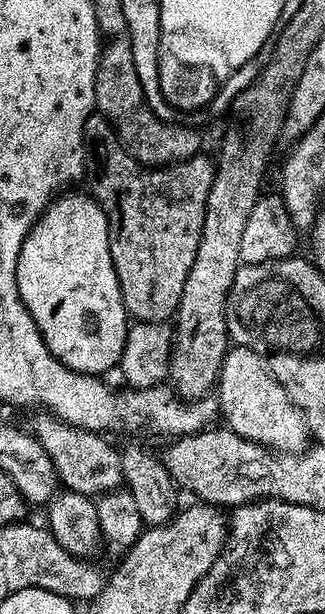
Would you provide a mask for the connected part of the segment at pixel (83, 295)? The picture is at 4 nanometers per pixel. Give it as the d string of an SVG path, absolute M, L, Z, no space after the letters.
M68 190L63 194L57 195L52 203L45 208L44 213L38 217L36 225L29 230L27 238L22 242L22 250L18 254L16 281L18 282L20 301L26 306L30 318L34 318L34 322L38 326L38 330L50 350L50 354L54 354L54 358L58 362L65 364L70 370L81 372L87 376L100 376L101 374L105 374L104 372L110 371L111 368L113 371L113 369L119 365L120 359L122 358L124 343L128 337L130 317L128 311L124 309L124 299L120 293L120 287L118 286L114 262L110 258L110 242L108 241L106 214L98 206L98 202L92 199L91 195L85 194L83 191L81 191L82 193L72 191L76 190Z

